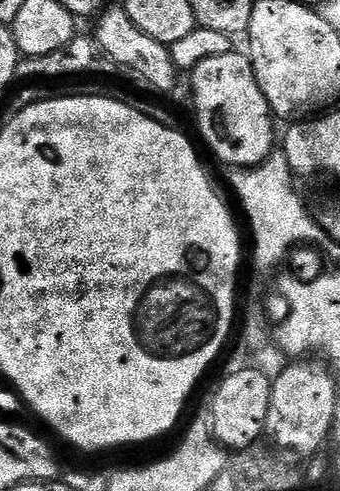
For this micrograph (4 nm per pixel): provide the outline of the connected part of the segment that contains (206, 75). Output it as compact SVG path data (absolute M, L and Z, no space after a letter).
M230 53L223 57L207 57L207 61L199 61L199 65L193 68L191 78L193 78L193 107L197 110L197 127L201 130L201 135L205 138L207 146L213 150L213 155L221 163L226 163L226 168L229 169L248 169L251 167L258 167L260 163L264 163L270 155L274 154L275 147L273 147L273 123L275 124L275 116L269 109L269 102L267 97L263 97L263 89L259 89L259 81L255 77L253 67L249 64L248 54Z

